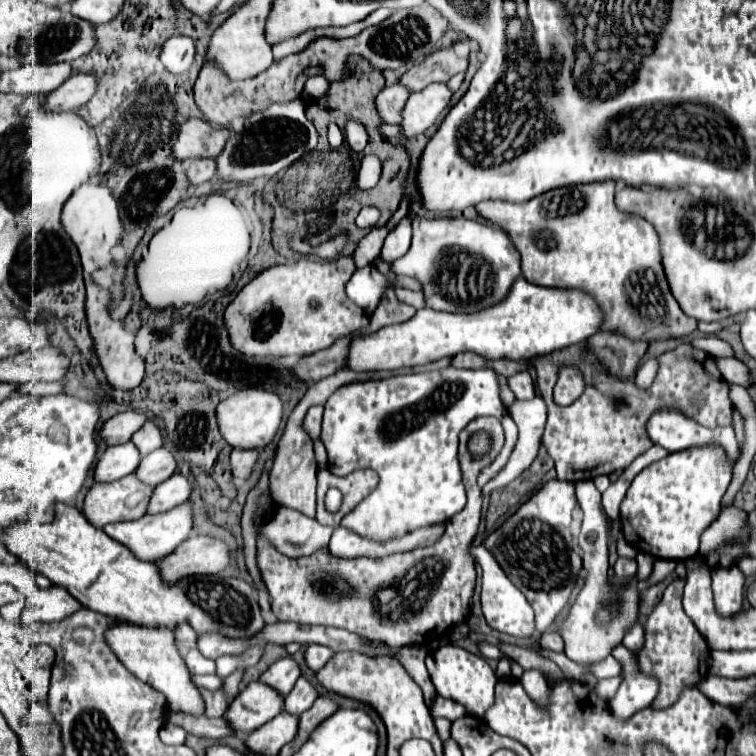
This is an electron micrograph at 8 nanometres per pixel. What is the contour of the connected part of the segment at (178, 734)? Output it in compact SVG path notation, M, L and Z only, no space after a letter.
M165 723L165 725L161 727L161 731L159 731L159 737L161 737L161 741L167 743L167 745L183 745L187 733L185 733L181 727L173 725L173 723Z

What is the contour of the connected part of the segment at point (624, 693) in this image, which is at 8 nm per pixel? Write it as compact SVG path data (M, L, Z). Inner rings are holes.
M617 645L617 647L613 647L611 655L617 661L621 661L625 667L622 671L623 681L610 701L610 708L617 719L627 721L637 711L651 705L651 701L657 695L657 681L651 679L649 675L641 675L639 667L631 667L633 655L627 647Z

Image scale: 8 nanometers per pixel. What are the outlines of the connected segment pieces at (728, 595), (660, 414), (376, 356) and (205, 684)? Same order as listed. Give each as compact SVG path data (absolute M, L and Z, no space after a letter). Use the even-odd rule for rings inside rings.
M737 565L729 569L713 569L713 593L715 605L721 615L733 615L743 609L743 591L745 591L745 575Z
M661 409L649 419L647 433L653 443L665 447L669 453L701 445L721 445L727 457L731 461L737 461L739 445L731 427L707 429L695 423L693 419L681 415L679 411Z
M519 277L507 299L485 311L453 315L443 311L437 313L433 309L419 309L401 325L381 327L371 335L357 335L349 343L345 369L391 371L397 367L419 365L419 361L435 361L445 355L453 357L459 351L477 351L485 357L537 357L585 341L589 335L599 331L601 323L601 309L591 295L583 291L539 287Z
M209 675L208 677L192 677L192 680L199 688L216 691L223 685L223 680L216 675Z

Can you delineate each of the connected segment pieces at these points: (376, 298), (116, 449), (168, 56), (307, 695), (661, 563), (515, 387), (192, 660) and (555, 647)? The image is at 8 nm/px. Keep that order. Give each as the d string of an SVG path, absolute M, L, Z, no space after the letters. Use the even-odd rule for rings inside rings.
M367 265L353 273L353 277L347 283L347 295L363 311L375 311L387 285L387 279L377 271L377 267Z
M131 441L123 443L123 445L107 447L95 465L93 477L99 483L117 481L117 479L133 473L137 469L139 461L141 461L141 455L139 455L137 447L133 447Z
M175 35L161 45L161 63L171 73L183 73L191 67L195 55L193 41L185 35Z
M299 677L299 681L297 681L295 687L293 687L293 691L291 691L289 697L285 699L283 711L287 711L287 713L299 717L303 711L307 711L307 709L313 705L315 699L317 699L315 687L313 687L307 679Z
M657 559L657 561L655 561L655 567L653 567L653 575L651 575L647 581L641 581L641 583L637 583L639 591L647 589L651 583L657 583L657 581L661 581L661 579L663 579L665 575L669 575L673 569L675 569L675 563L673 563L673 561L667 561L667 559Z
M517 373L517 375L509 377L509 387L517 395L517 399L533 399L535 397L535 387L533 387L529 373Z
M191 649L189 653L183 655L183 661L187 663L187 669L191 675L205 675L205 673L215 673L215 661L209 661L203 657L197 649Z
M545 633L543 637L541 637L541 647L545 647L545 649L551 649L551 651L555 651L555 653L563 653L563 639L557 635L557 633Z

